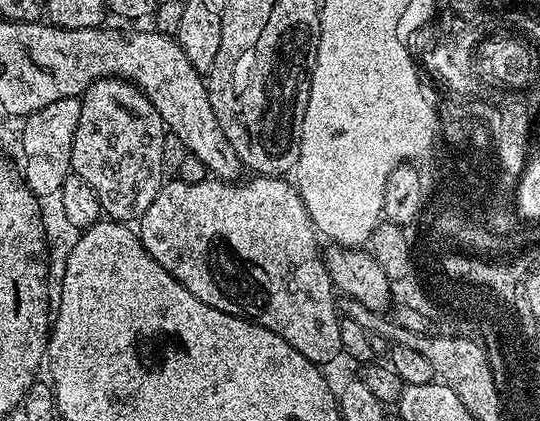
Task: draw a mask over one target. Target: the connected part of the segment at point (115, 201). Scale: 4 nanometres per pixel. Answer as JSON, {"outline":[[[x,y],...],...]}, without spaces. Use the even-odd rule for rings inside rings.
{"outline":[[[101,77],[80,97],[79,124],[72,140],[71,170],[83,178],[100,202],[102,213],[117,223],[133,224],[140,221],[148,206],[154,202],[165,183],[162,166],[163,138],[166,126],[154,104],[146,98],[144,91],[132,81],[117,77]]]}

